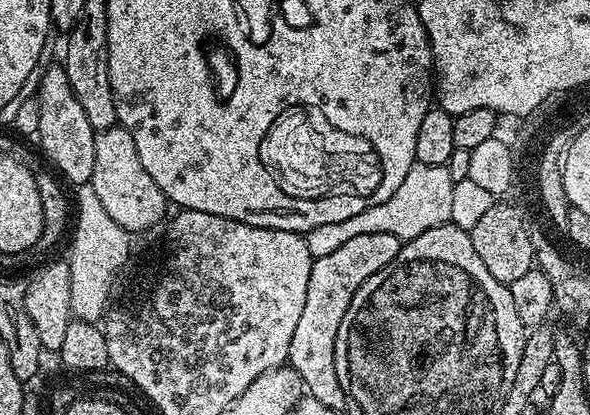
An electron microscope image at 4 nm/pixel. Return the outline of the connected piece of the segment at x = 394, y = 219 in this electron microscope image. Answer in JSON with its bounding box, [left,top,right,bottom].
[306,164,453,258]

